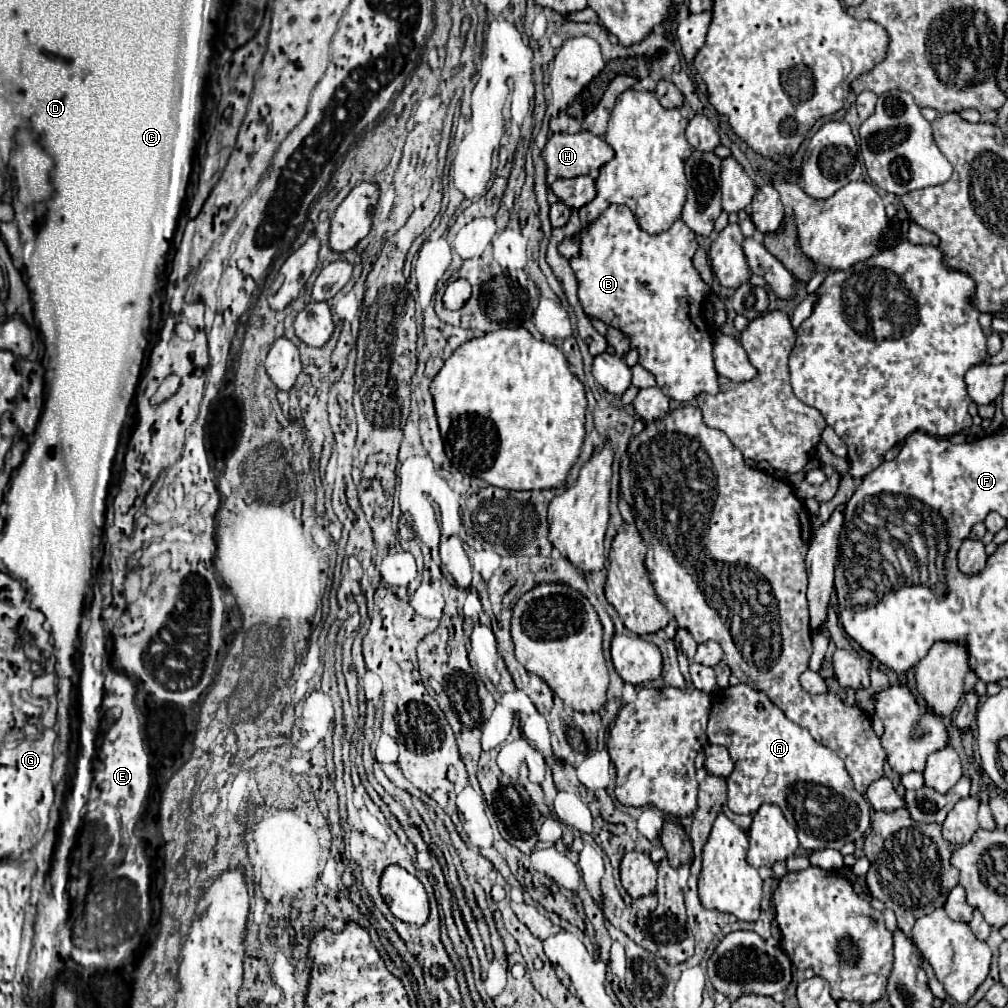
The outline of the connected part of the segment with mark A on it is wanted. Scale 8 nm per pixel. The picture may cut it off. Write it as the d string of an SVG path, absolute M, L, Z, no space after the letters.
M745 683L735 687L727 687L713 697L709 727L707 727L709 743L713 745L727 745L731 759L735 763L733 773L727 777L729 795L727 807L733 813L755 813L759 805L773 803L779 805L785 819L797 831L801 847L807 851L817 849L841 849L847 841L857 841L869 829L869 801L859 793L859 813L857 813L857 791L853 787L851 777L845 771L843 759L829 747L817 743L807 729L799 727L797 723L789 721L785 713L763 693L755 691Z

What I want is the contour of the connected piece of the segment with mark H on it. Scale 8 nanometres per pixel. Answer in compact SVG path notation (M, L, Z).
M579 131L575 135L555 133L545 149L543 159L547 163L547 181L571 179L579 175L597 173L607 161L613 159L613 149L603 137L589 131Z

